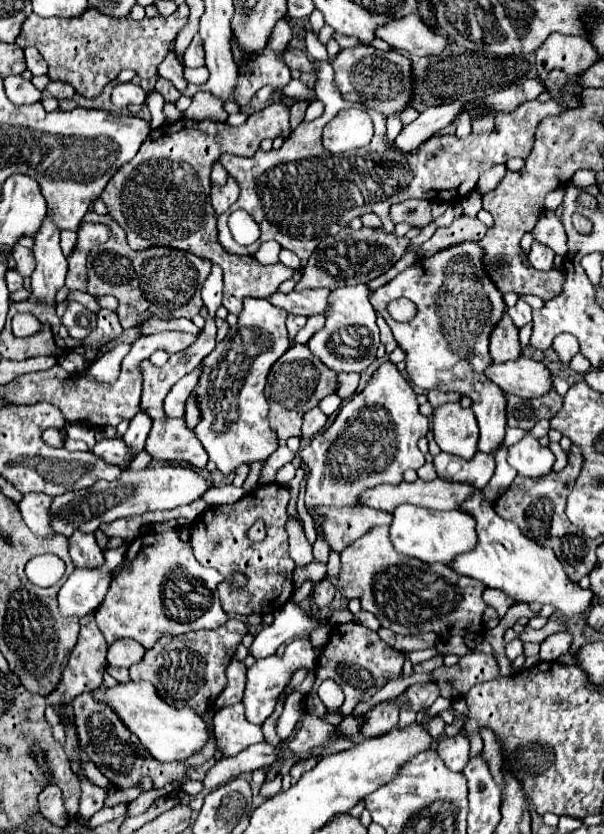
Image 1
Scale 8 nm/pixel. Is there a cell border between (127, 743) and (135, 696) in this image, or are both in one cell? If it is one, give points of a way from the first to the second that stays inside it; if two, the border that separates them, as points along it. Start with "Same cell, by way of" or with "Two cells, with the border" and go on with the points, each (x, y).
Two cells, with the border (95, 698), (99, 702), (106, 702), (112, 707), (118, 714), (121, 722), (124, 722), (124, 725), (140, 739), (145, 750), (154, 759), (162, 762)

